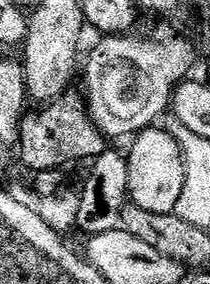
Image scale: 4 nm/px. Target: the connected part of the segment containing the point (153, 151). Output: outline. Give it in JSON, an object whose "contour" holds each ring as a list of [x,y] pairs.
{"contour":[[[157,125],[140,132],[133,141],[133,148],[127,151],[129,160],[128,198],[137,208],[164,215],[172,214],[185,179],[185,161],[182,159],[180,145],[175,138]]]}

